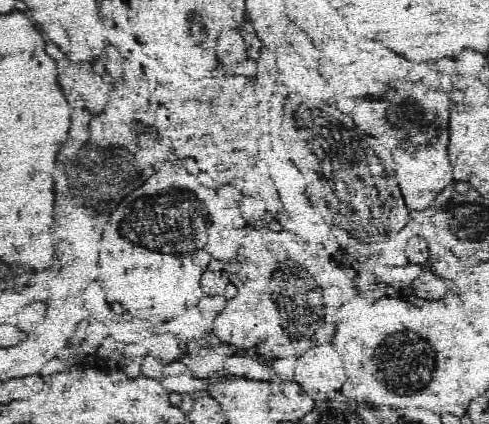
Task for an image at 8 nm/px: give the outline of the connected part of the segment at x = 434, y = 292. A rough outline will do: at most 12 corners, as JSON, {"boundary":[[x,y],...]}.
{"boundary":[[423,270],[411,288],[419,298],[447,294],[439,274]]}

